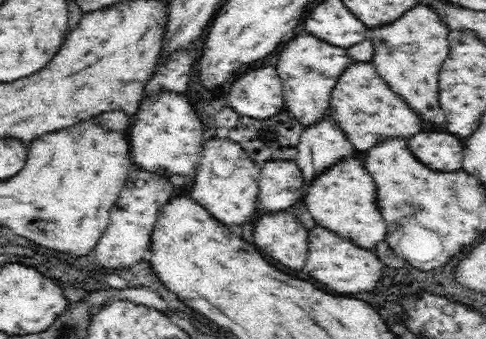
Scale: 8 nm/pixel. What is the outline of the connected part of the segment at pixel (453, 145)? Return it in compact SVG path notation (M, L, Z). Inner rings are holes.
M417 133L411 137L411 151L431 169L451 173L461 169L463 143L449 133Z

